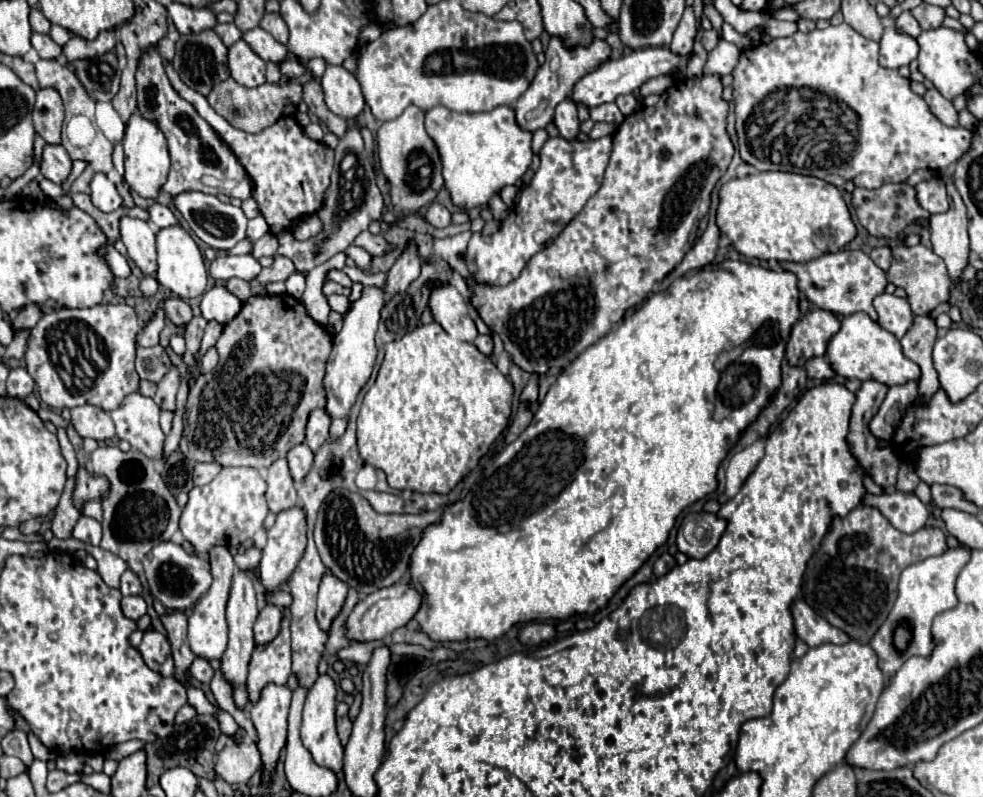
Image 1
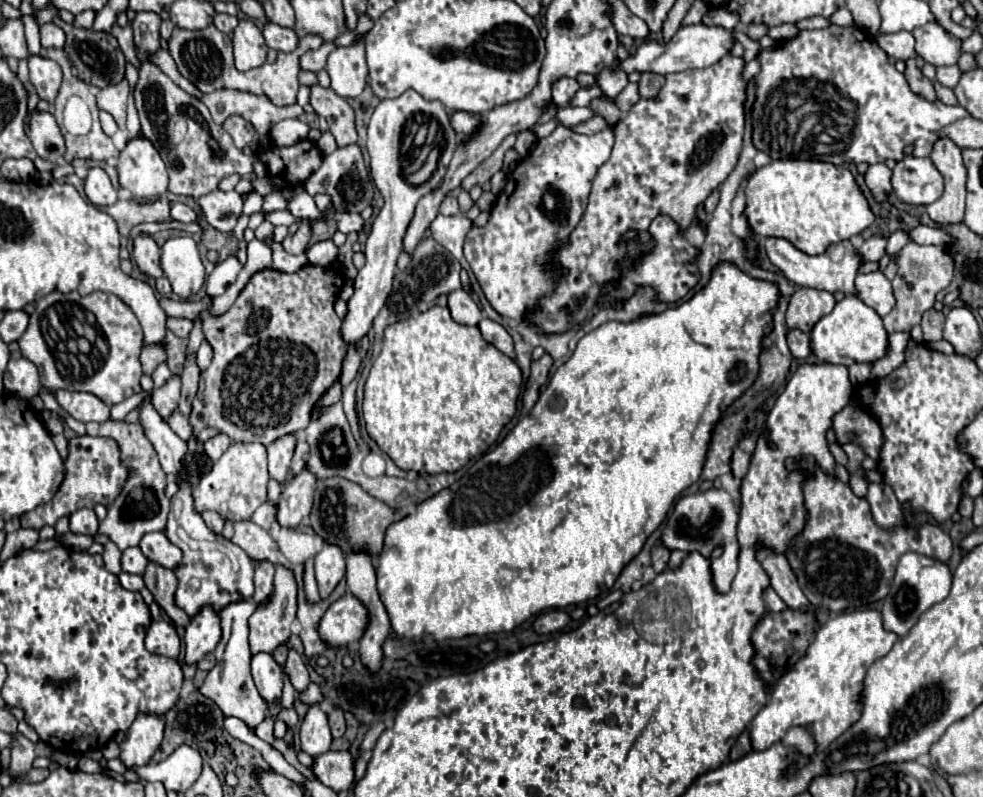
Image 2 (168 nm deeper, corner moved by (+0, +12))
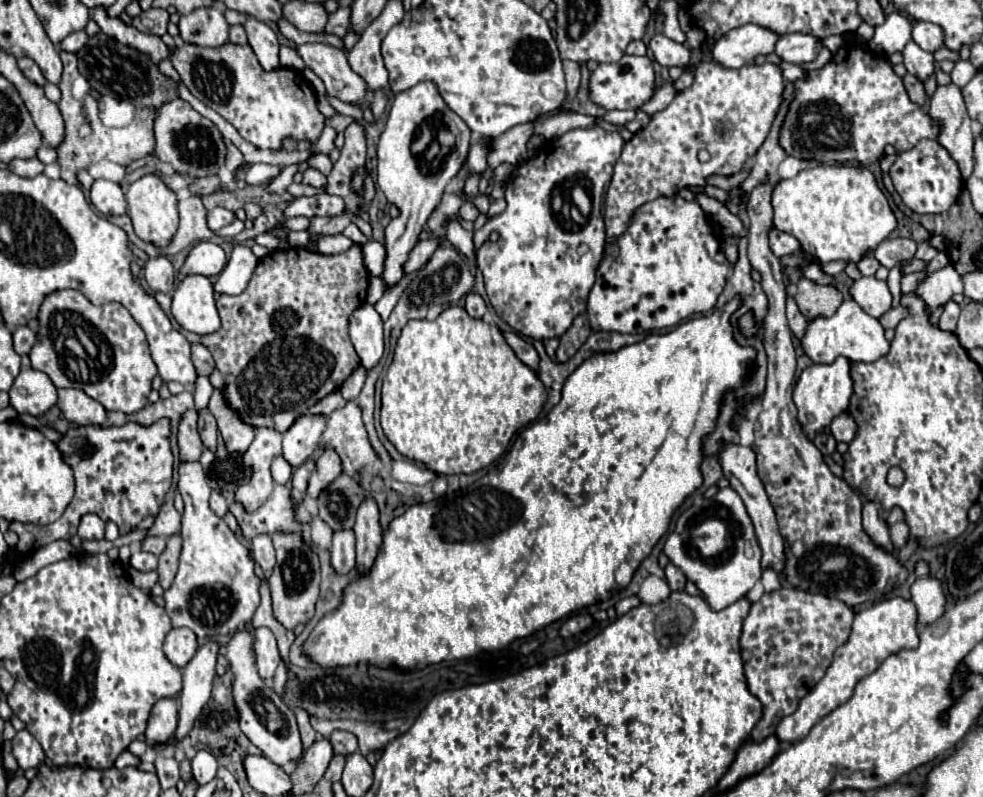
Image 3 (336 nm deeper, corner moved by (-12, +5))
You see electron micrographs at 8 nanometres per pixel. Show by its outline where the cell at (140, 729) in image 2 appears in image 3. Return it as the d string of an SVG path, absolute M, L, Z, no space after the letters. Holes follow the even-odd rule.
M160 699L150 713L146 727L146 743L164 743L174 735L174 727L178 725L178 699Z

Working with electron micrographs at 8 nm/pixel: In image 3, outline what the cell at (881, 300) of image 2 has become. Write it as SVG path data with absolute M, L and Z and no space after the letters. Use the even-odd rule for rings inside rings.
M860 277L854 281L850 287L850 297L872 317L880 317L892 309L892 295L888 291L888 285L876 277Z

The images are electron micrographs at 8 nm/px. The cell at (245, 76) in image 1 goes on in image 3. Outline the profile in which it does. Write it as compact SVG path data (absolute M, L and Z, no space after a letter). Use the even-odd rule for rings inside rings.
M248 17L244 23L244 29L248 35L248 43L254 49L260 65L266 71L278 69L280 67L280 63L278 63L278 47L280 45L278 45L278 37L270 29L270 25L266 25L254 17Z

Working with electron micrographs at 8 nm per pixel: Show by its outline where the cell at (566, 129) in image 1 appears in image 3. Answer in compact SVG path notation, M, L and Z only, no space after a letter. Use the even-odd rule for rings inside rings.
M562 61L564 73L566 73L566 83L568 83L568 99L576 97L576 91L580 87L580 65L576 61Z

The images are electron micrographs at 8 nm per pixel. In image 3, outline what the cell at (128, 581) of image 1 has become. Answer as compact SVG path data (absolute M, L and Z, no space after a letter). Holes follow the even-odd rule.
M138 551L132 555L130 565L138 571L154 571L158 565L158 557L152 553L146 553L146 551Z

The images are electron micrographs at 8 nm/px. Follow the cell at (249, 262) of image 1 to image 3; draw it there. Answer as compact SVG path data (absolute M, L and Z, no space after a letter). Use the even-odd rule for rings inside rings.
M202 241L192 247L188 253L184 265L178 271L178 277L184 279L188 275L204 275L204 277L216 277L226 265L226 253L220 245L212 241Z

